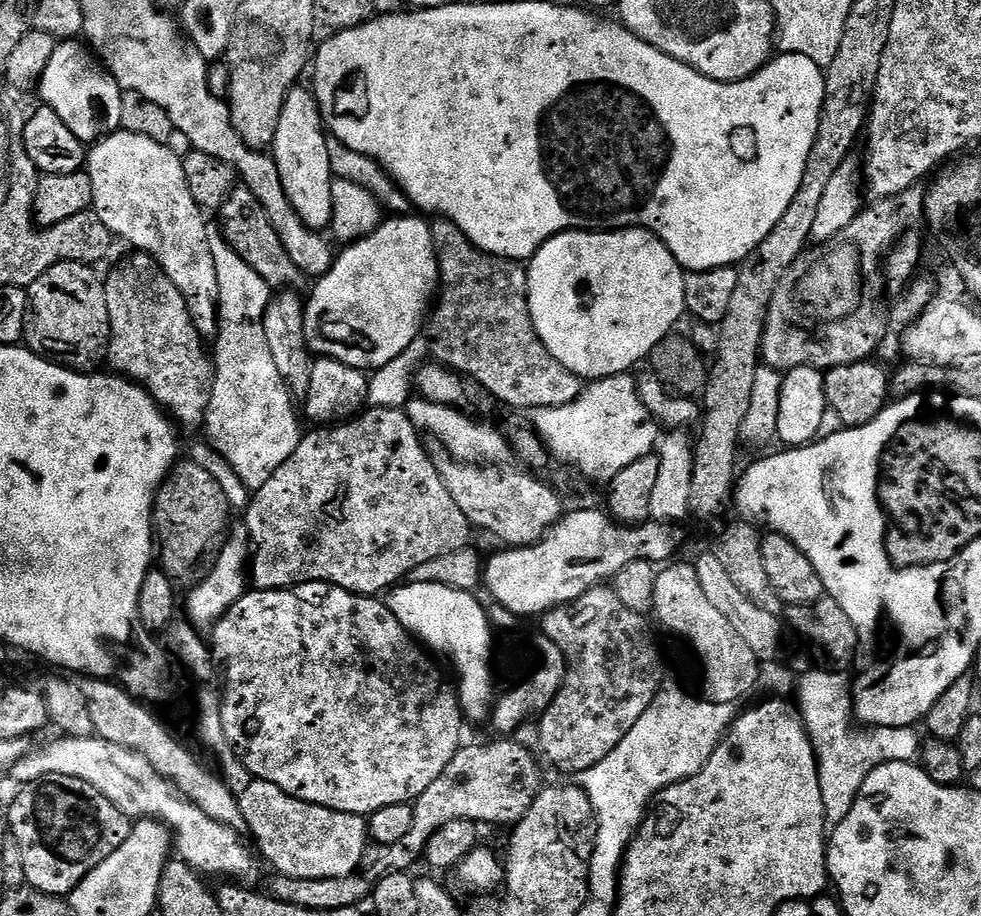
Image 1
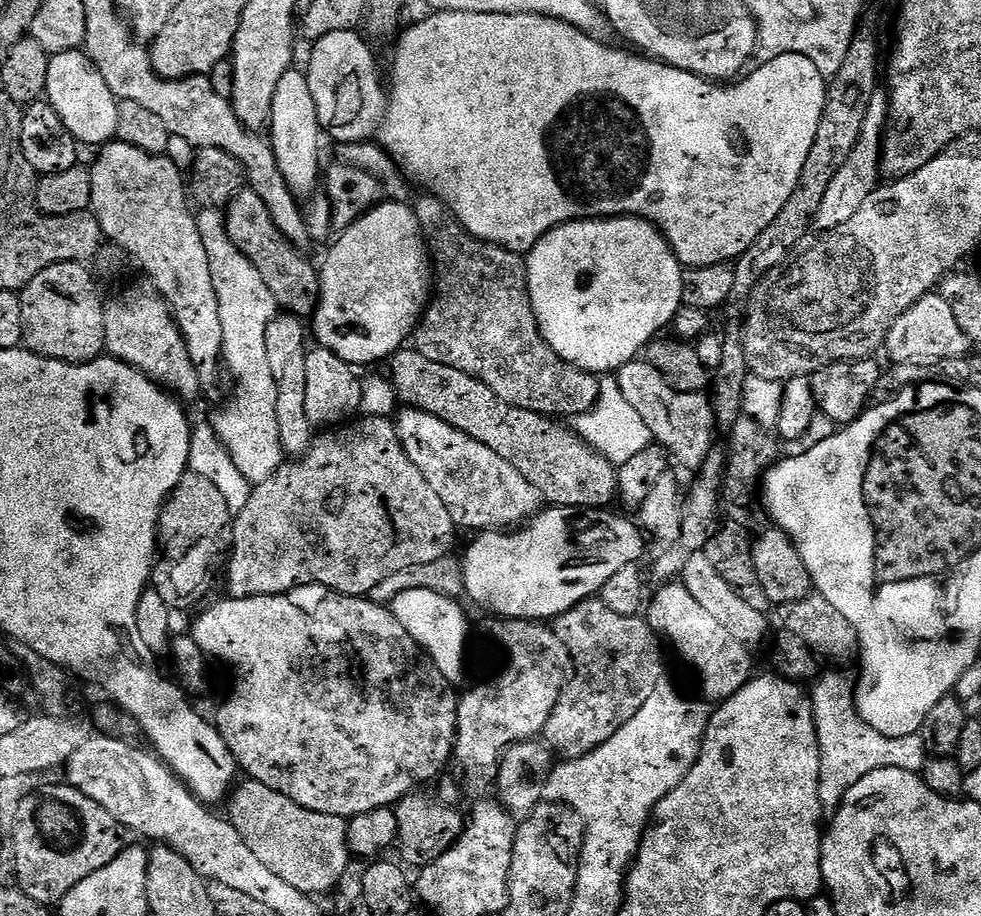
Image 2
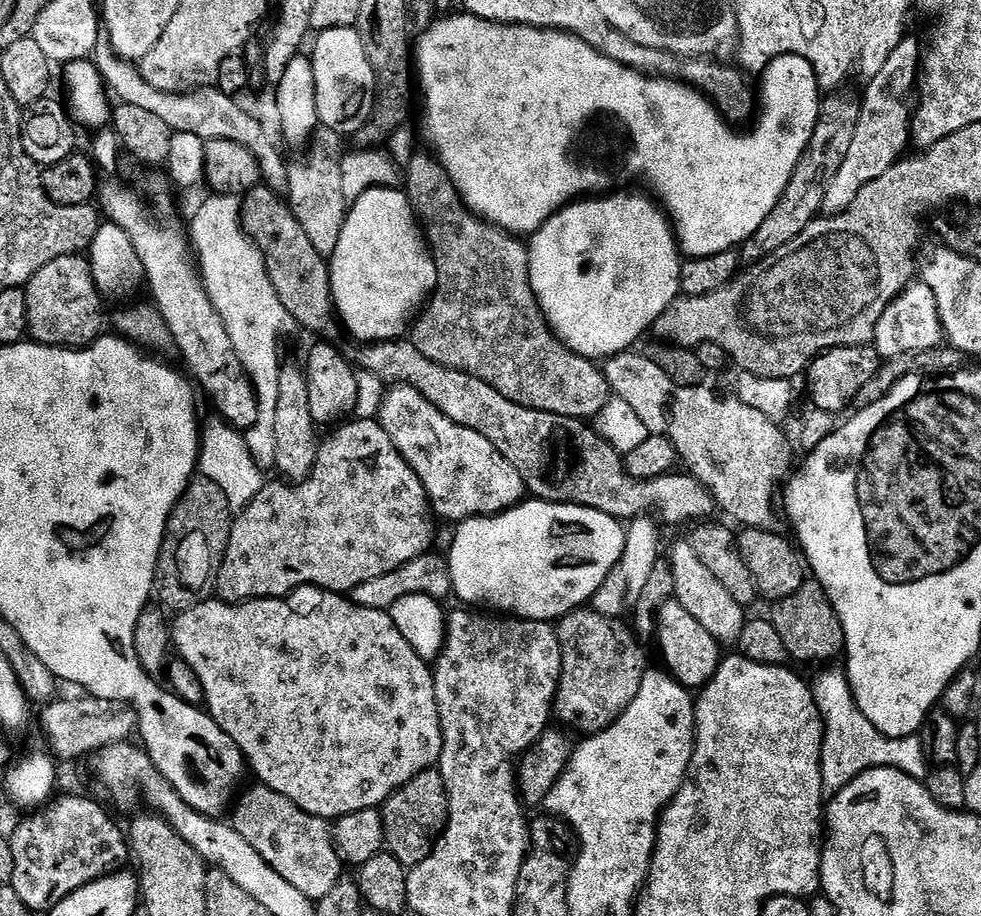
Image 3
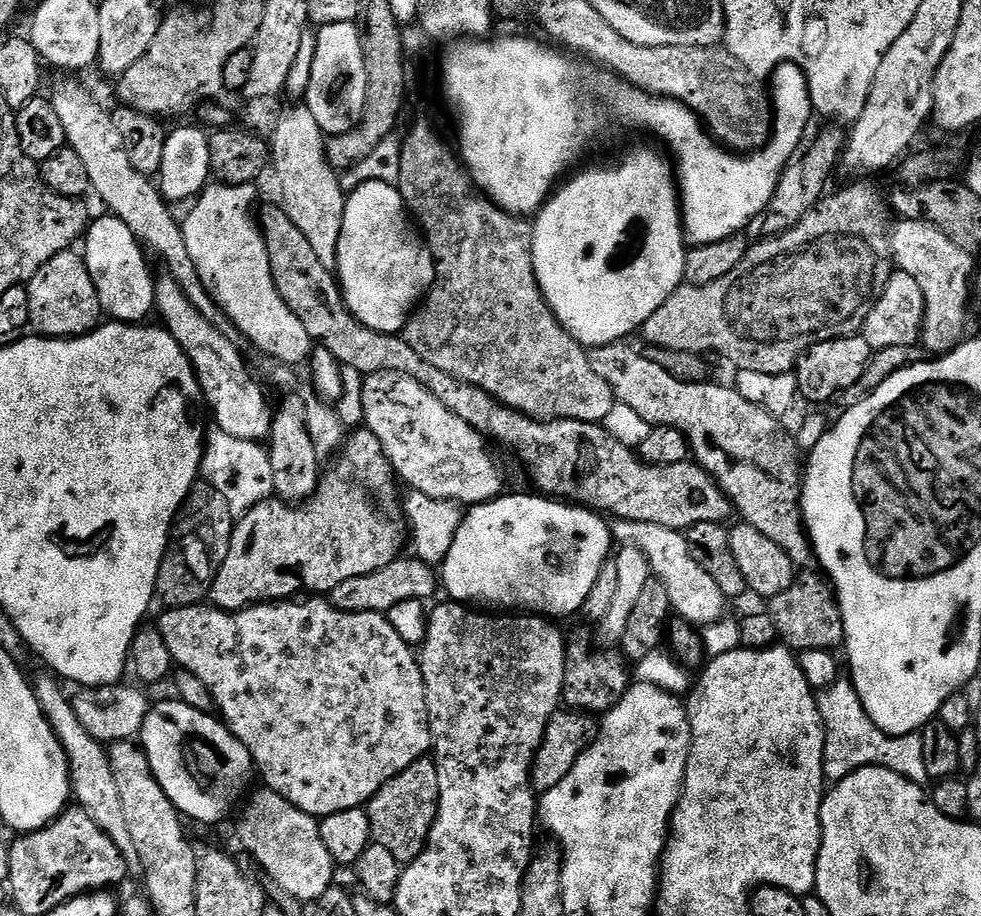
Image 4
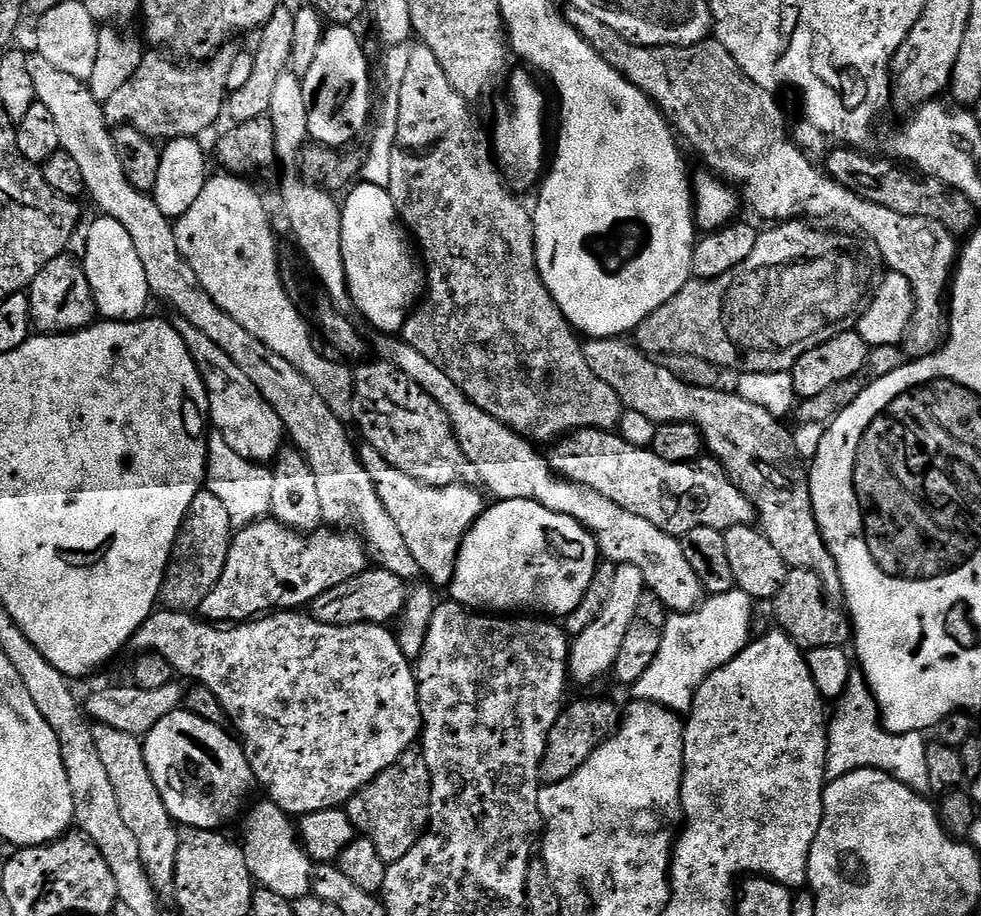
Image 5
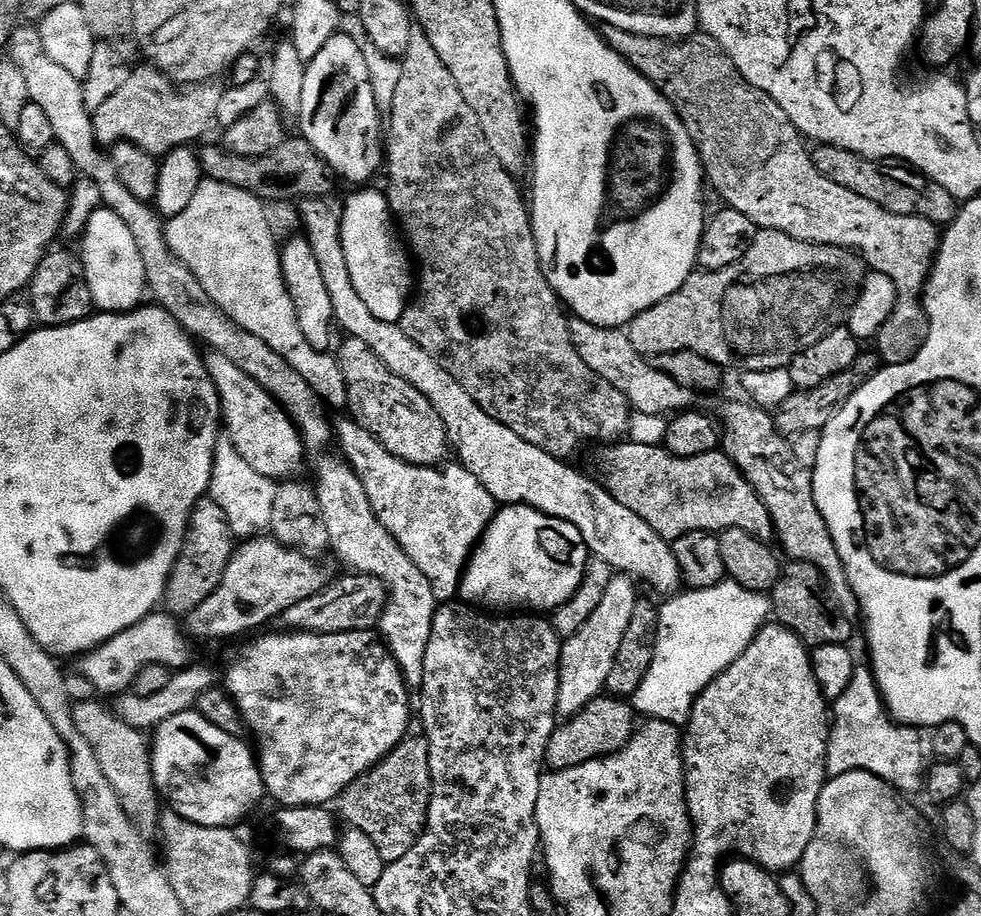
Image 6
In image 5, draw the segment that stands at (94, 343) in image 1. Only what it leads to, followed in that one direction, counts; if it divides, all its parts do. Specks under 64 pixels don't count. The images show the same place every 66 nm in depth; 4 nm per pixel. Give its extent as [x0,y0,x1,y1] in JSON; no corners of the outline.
[27,254,98,334]

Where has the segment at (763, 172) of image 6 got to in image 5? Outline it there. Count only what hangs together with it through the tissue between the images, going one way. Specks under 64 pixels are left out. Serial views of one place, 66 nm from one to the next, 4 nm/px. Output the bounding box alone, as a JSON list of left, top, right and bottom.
[566,7,958,358]

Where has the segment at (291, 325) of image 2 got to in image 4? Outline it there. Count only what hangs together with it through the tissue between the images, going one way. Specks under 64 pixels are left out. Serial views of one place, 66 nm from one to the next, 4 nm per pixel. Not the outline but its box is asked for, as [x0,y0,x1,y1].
[266,400,322,506]

